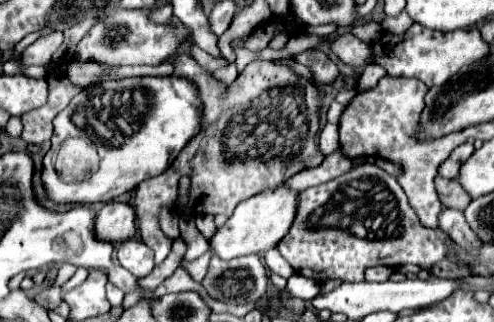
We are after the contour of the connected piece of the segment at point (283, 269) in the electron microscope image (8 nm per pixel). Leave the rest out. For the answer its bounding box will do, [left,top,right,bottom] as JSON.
[265,248,295,278]

